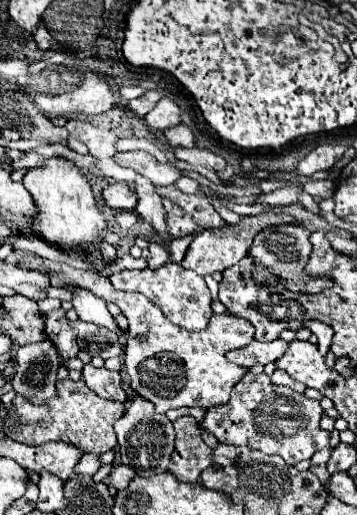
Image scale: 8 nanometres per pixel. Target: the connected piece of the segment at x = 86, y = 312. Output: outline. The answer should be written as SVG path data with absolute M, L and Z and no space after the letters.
M67 287L67 289L73 293L71 303L75 303L75 311L81 321L89 321L89 323L107 327L107 329L115 331L117 335L121 335L121 329L115 323L115 319L111 317L111 313L107 311L107 305L103 299L95 297L91 291L81 289L81 287Z

